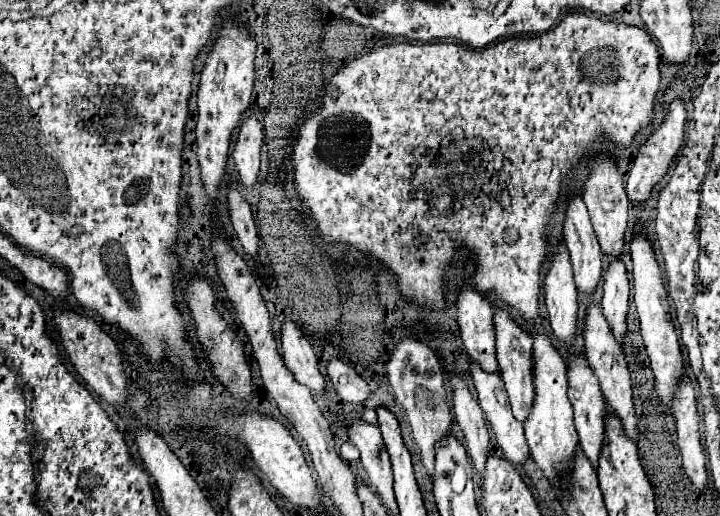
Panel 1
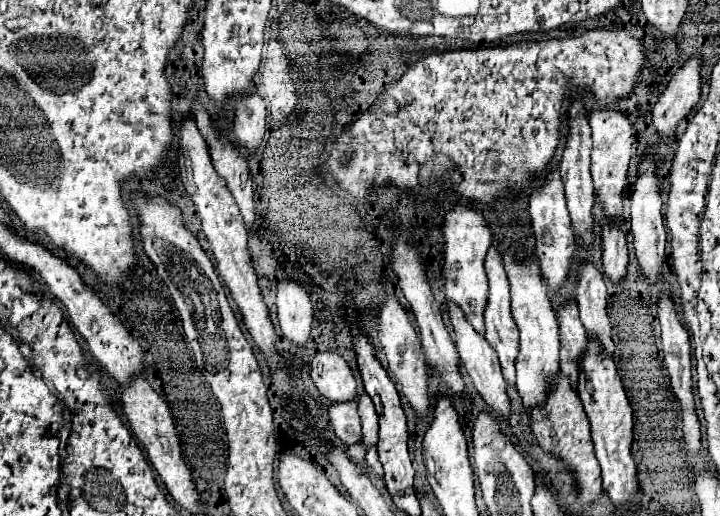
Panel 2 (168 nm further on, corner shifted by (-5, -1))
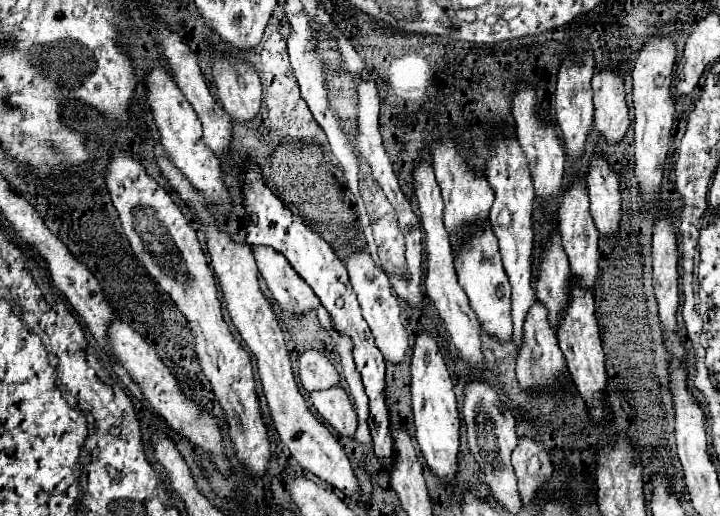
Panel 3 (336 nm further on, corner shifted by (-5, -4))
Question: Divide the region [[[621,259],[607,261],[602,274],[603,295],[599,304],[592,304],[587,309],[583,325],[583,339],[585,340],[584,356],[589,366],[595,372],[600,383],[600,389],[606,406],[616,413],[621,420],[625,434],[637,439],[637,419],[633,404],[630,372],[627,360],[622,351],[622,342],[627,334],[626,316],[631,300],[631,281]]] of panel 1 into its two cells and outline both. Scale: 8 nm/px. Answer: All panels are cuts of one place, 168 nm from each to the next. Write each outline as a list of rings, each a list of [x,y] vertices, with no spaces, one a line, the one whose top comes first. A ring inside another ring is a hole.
[[[621,259],[607,261],[602,274],[603,295],[599,302],[613,335],[622,343],[627,334],[626,316],[631,300],[631,281]]]
[[[592,304],[587,309],[583,325],[583,339],[585,340],[584,356],[588,359],[589,366],[595,372],[600,383],[600,389],[606,402],[606,406],[616,413],[621,420],[625,434],[637,439],[637,419],[633,404],[630,372],[627,360],[622,351],[622,344],[614,337],[611,326],[605,319],[603,309],[599,304]]]

